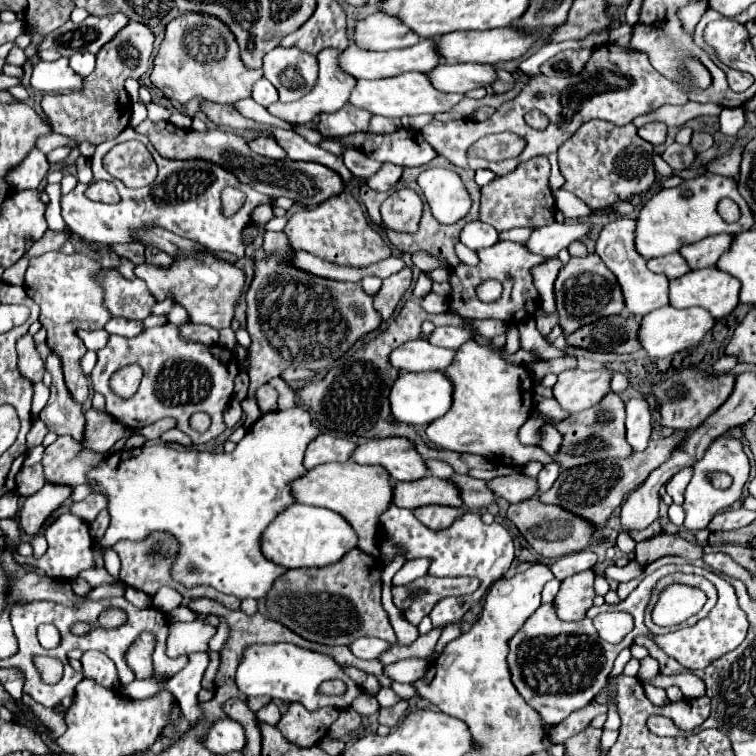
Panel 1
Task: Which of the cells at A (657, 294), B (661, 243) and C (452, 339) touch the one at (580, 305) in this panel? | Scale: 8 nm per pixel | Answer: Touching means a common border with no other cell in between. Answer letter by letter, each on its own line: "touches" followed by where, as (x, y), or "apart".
A: touches (615, 278)
B: apart
C: apart

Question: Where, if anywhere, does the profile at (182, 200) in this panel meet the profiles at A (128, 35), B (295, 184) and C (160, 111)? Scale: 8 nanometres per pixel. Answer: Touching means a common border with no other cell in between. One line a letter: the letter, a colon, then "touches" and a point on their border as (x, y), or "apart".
A: touches (113, 137)
B: touches (224, 169)
C: apart

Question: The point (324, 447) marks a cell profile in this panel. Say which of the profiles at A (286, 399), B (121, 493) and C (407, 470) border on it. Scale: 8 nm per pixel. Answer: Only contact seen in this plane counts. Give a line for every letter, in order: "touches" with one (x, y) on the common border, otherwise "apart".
A: apart
B: touches (305, 449)
C: touches (352, 452)

